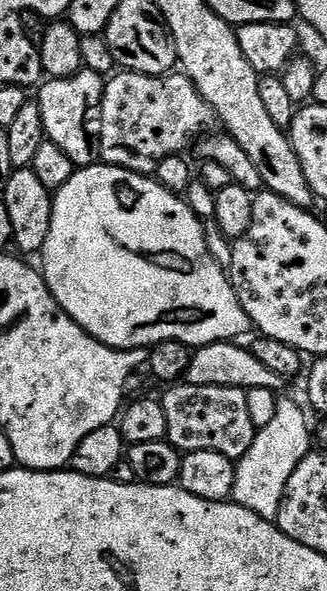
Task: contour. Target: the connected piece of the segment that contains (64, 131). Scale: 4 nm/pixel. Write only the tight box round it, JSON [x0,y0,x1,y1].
[36,70,106,168]

